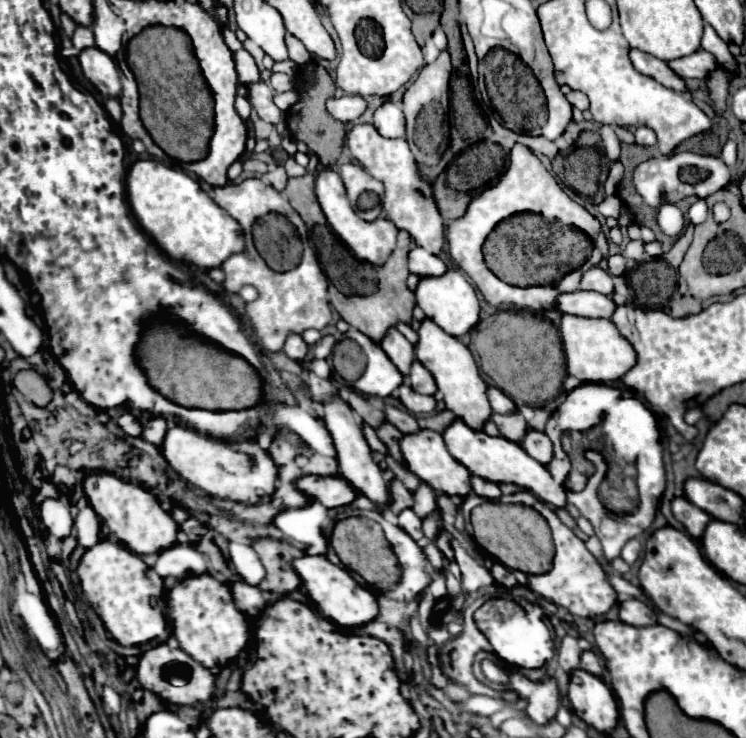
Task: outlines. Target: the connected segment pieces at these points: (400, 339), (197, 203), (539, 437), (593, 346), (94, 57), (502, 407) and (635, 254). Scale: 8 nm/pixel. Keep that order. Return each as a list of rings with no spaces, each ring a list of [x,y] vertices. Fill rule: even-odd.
[[[390,328],[386,332],[380,346],[388,354],[388,358],[394,362],[394,366],[406,376],[410,372],[410,364],[414,362],[414,346],[396,328]]]
[[[138,160],[130,167],[126,181],[128,202],[138,224],[170,259],[210,270],[220,268],[228,256],[242,252],[244,234],[238,222],[230,218],[186,172],[156,160]]]
[[[528,430],[520,442],[520,446],[540,464],[548,464],[552,460],[552,442],[544,432]]]
[[[562,314],[560,336],[564,344],[568,374],[580,382],[612,382],[622,378],[634,364],[636,352],[632,344],[622,338],[612,320],[606,318],[578,318],[572,314]]]
[[[96,46],[84,48],[78,54],[78,60],[80,60],[84,76],[102,92],[102,96],[110,96],[110,98],[120,96],[118,68],[106,52],[98,50]]]
[[[488,386],[486,394],[488,394],[488,398],[490,398],[490,406],[492,406],[494,412],[498,412],[498,414],[508,414],[508,412],[516,410],[516,404],[514,404],[506,394],[502,394],[496,386]]]
[[[630,240],[628,244],[626,244],[626,248],[622,250],[622,256],[624,258],[640,258],[642,256],[642,242],[638,242],[638,240]]]

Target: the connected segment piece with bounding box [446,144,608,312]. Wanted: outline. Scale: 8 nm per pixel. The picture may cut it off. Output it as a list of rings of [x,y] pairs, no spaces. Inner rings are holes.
[[[516,144],[510,152],[510,166],[508,170],[504,172],[504,176],[498,180],[498,184],[494,184],[492,188],[486,188],[480,196],[476,196],[470,204],[468,204],[468,210],[462,218],[454,220],[450,226],[448,226],[448,252],[452,256],[452,260],[460,266],[460,270],[464,270],[472,280],[474,284],[480,288],[480,292],[484,294],[484,298],[494,304],[494,306],[514,306],[514,308],[520,308],[520,310],[530,310],[530,312],[540,312],[540,310],[552,310],[554,308],[554,302],[556,302],[556,296],[562,294],[562,292],[574,292],[578,290],[578,284],[580,284],[580,276],[584,270],[588,270],[590,266],[598,264],[600,258],[606,254],[608,246],[606,246],[606,238],[602,234],[602,228],[600,228],[600,222],[580,204],[576,204],[574,200],[570,200],[570,196],[558,186],[558,182],[548,174],[548,170],[542,166],[542,162],[522,144]],[[518,212],[534,212],[534,214],[540,214],[544,216],[546,220],[558,220],[562,224],[568,224],[568,226],[576,226],[578,230],[586,232],[592,242],[594,242],[594,250],[592,250],[592,256],[574,272],[566,274],[564,278],[560,278],[554,286],[528,286],[528,288],[518,288],[518,286],[512,286],[512,284],[506,284],[502,282],[494,272],[488,270],[488,266],[484,264],[484,258],[482,258],[482,244],[486,240],[486,236],[492,232],[492,228],[512,216],[512,214],[518,214]]]

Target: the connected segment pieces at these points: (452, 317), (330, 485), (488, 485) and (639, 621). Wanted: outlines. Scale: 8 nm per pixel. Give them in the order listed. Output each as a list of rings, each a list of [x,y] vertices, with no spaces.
[[[448,270],[444,276],[438,276],[438,278],[434,276],[422,278],[416,288],[416,304],[424,310],[426,318],[434,320],[450,336],[462,336],[478,324],[480,304],[478,304],[476,292],[458,270]]]
[[[302,476],[296,480],[296,488],[312,498],[318,500],[320,504],[324,504],[326,508],[338,508],[338,506],[346,506],[356,498],[354,488],[342,478],[342,476]]]
[[[472,476],[472,492],[476,492],[482,498],[488,498],[488,500],[498,500],[502,494],[496,482],[484,480],[480,476]]]
[[[640,600],[620,602],[620,620],[630,626],[650,626],[656,622],[656,614]]]

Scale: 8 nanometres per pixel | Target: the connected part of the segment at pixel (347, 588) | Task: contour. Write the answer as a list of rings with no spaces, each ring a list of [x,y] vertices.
[[[302,556],[294,560],[294,570],[302,578],[304,588],[308,590],[310,598],[318,604],[320,612],[338,626],[344,628],[364,626],[366,622],[376,618],[378,614],[376,596],[368,588],[362,588],[344,568],[334,566],[326,556]]]

